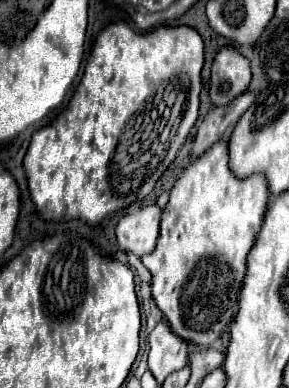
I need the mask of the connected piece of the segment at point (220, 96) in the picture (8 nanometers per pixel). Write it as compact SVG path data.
M224 46L212 64L210 78L210 100L214 106L230 104L250 84L250 60L244 58L236 48Z

